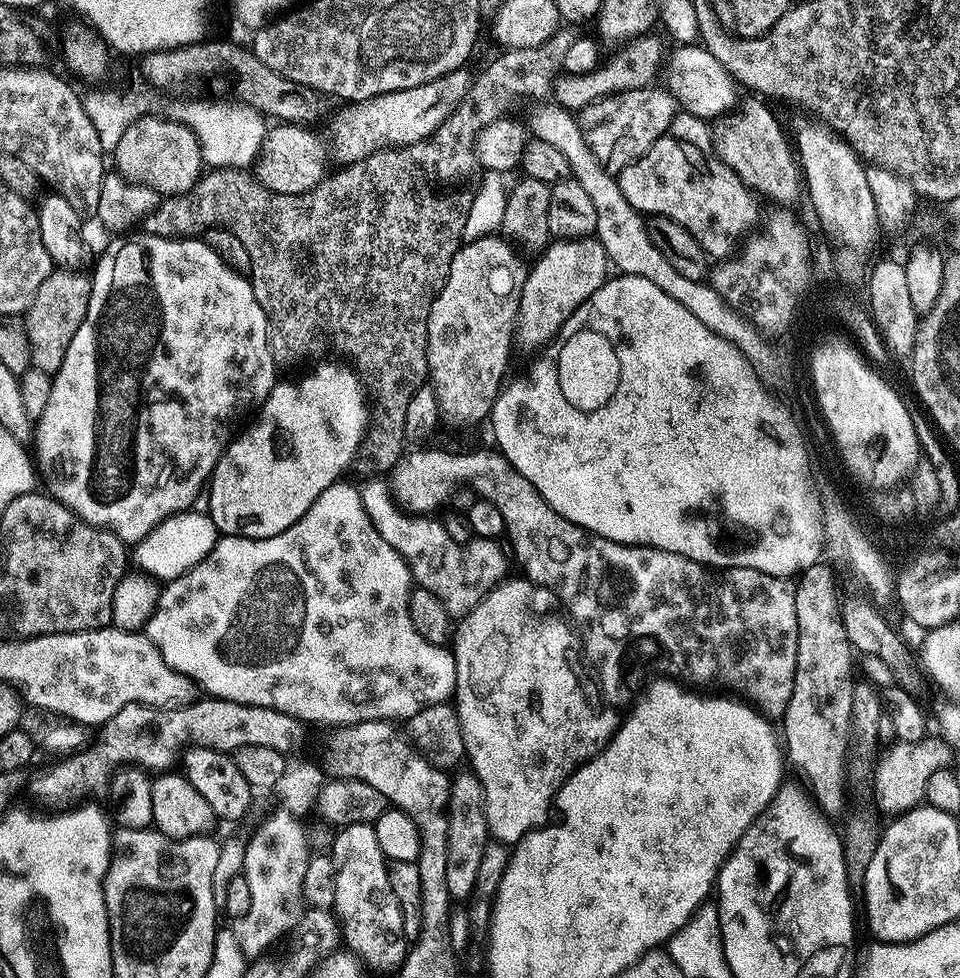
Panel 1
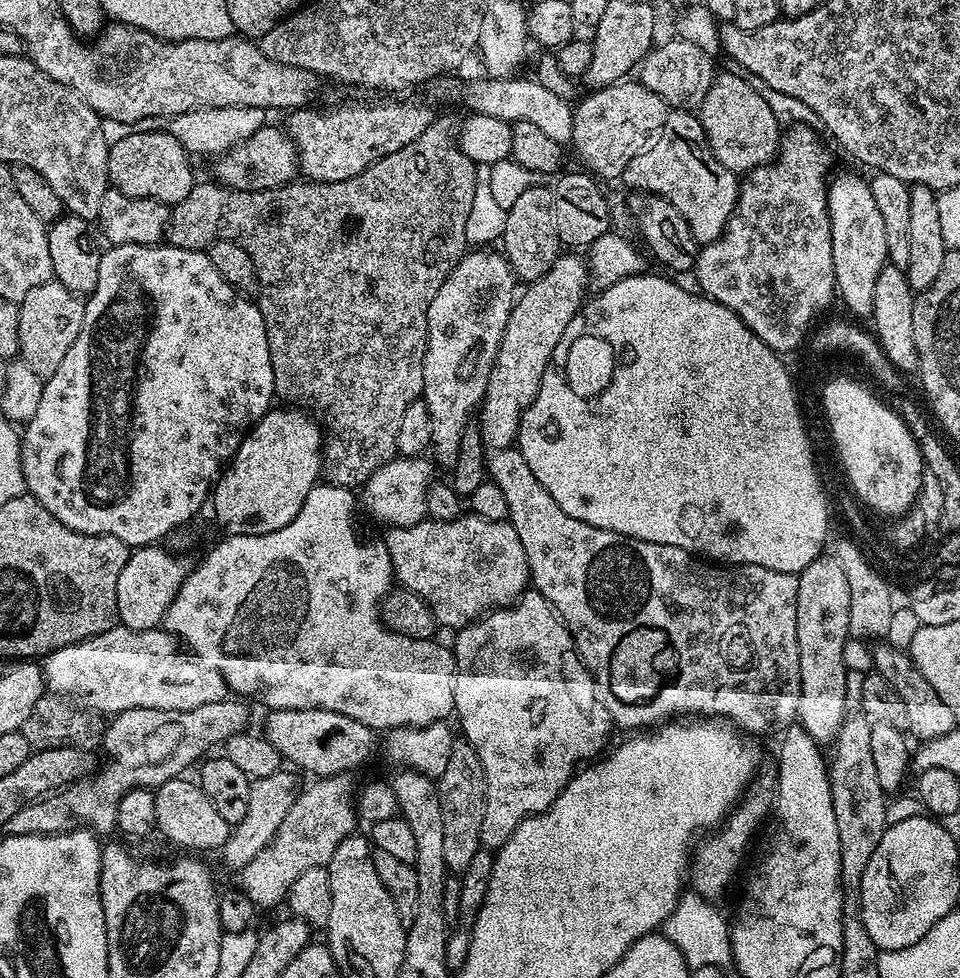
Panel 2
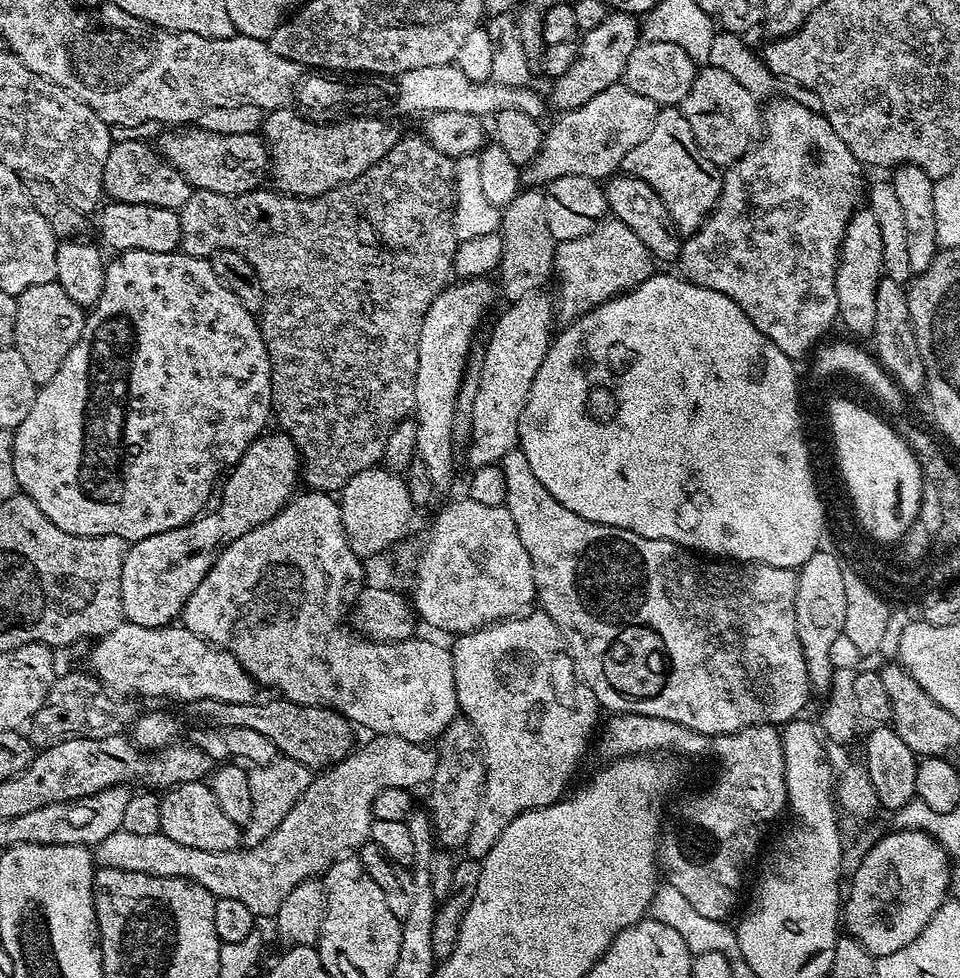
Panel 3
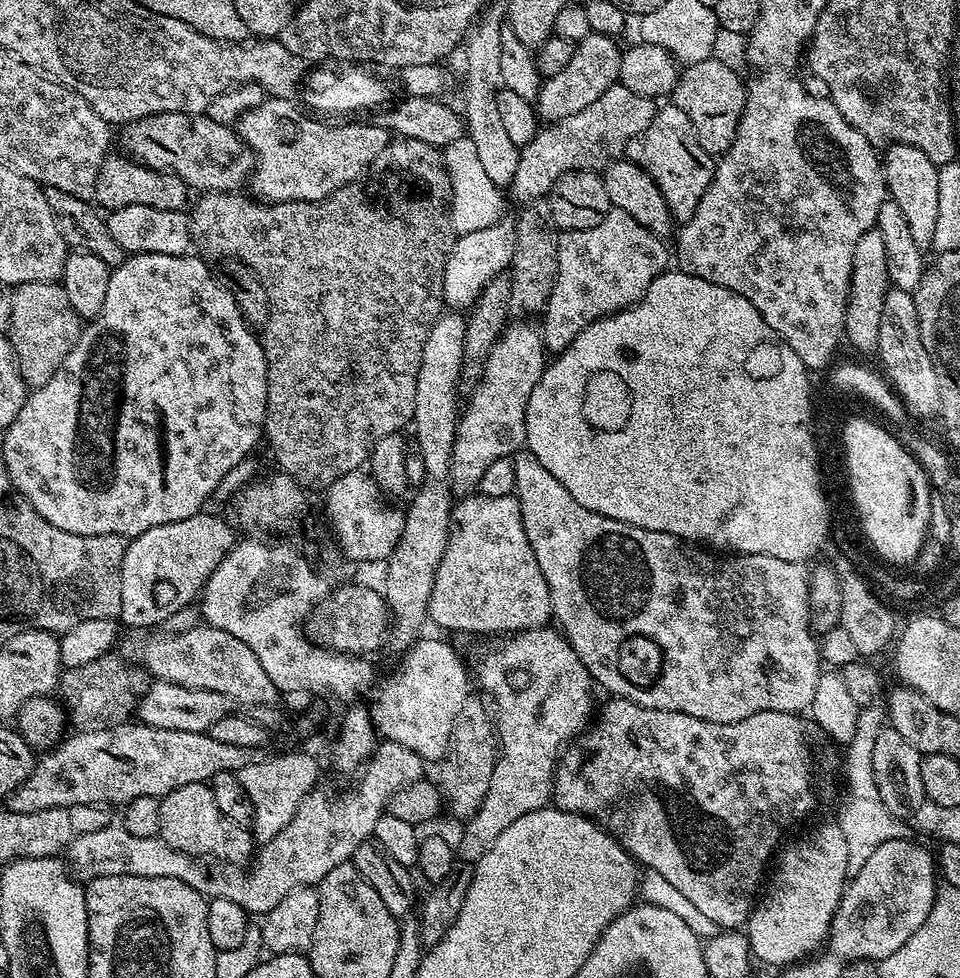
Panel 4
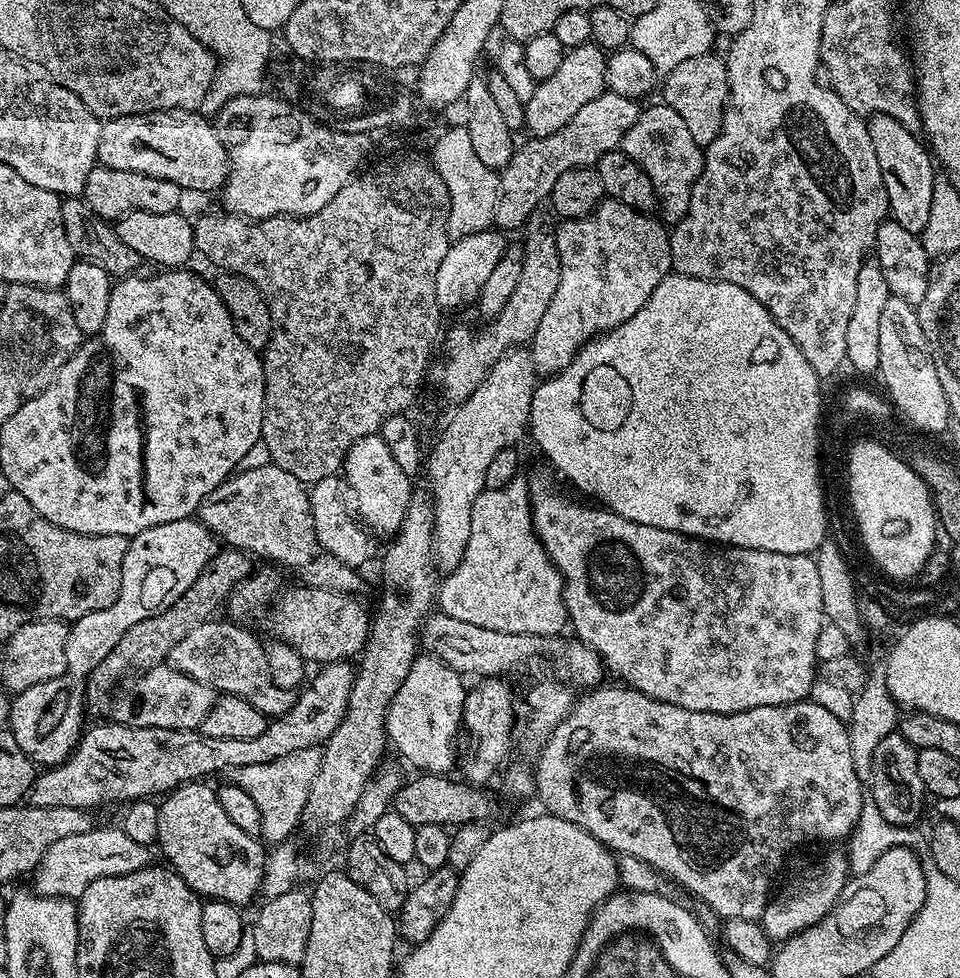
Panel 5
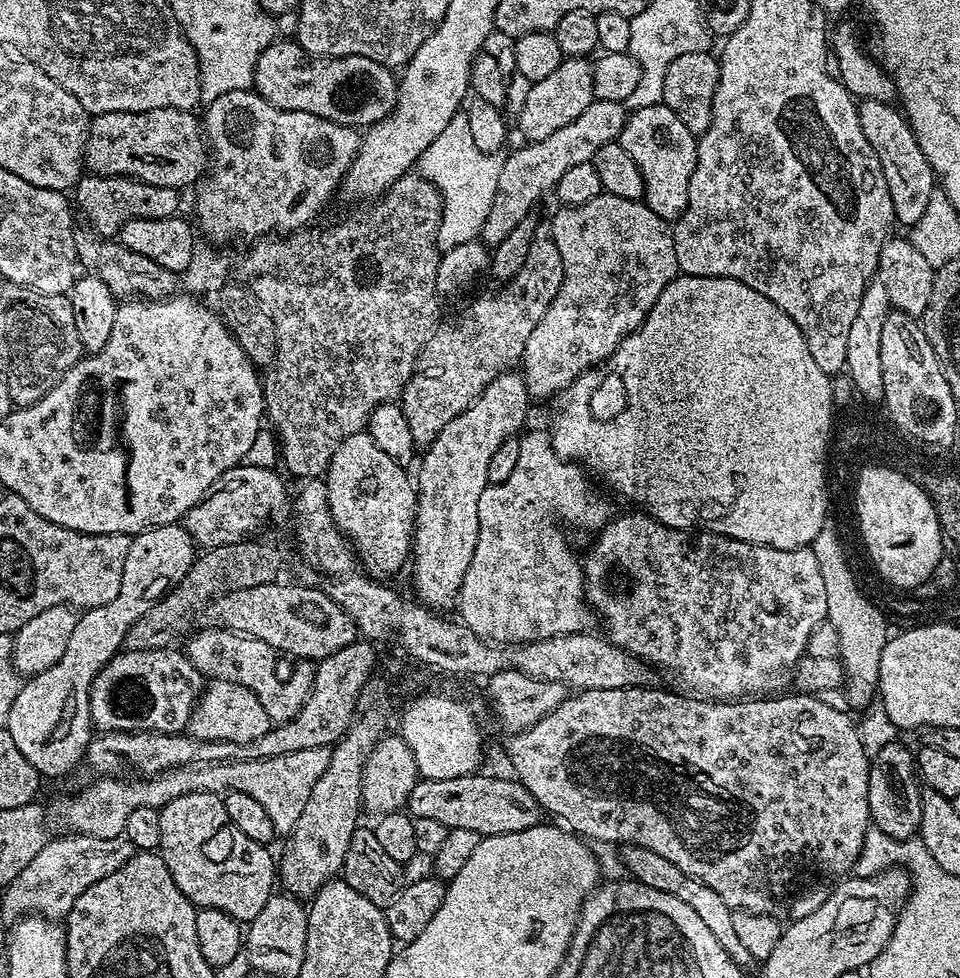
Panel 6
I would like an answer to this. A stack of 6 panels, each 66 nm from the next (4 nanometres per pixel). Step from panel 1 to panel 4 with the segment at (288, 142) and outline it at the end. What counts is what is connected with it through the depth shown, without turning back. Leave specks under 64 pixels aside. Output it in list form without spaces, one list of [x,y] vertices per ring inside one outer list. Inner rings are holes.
[[[154,114],[141,120],[135,120],[123,125],[119,129],[120,144],[123,155],[132,157],[139,164],[144,164],[147,168],[162,170],[182,178],[189,189],[197,193],[205,192],[236,192],[240,187],[249,183],[254,171],[254,157],[248,145],[240,139],[239,135],[229,125],[214,122],[206,114],[191,116],[190,114]]]

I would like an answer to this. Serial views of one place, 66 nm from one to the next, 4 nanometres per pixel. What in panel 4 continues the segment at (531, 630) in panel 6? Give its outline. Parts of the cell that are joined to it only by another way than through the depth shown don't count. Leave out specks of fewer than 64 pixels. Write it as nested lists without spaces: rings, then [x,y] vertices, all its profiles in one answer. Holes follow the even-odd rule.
[[[468,494],[464,500],[455,505],[452,510],[453,525],[448,533],[448,545],[444,551],[444,557],[438,567],[436,567],[436,577],[434,578],[434,590],[430,590],[430,606],[428,614],[431,623],[437,624],[440,628],[449,628],[452,632],[504,632],[500,634],[515,634],[525,632],[531,628],[543,628],[553,619],[552,603],[550,602],[550,590],[542,570],[538,566],[538,558],[534,558],[534,550],[530,550],[526,530],[522,526],[522,514],[520,513],[520,502],[515,495],[503,496],[502,498],[490,498],[479,494]]]

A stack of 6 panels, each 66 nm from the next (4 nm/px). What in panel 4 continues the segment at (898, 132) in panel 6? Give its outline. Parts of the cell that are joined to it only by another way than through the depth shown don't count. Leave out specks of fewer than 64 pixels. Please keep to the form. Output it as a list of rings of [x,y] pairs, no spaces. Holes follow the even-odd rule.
[[[890,144],[883,149],[882,163],[884,165],[884,187],[887,195],[898,202],[906,222],[910,226],[910,234],[914,242],[922,250],[932,248],[934,242],[934,225],[938,222],[938,174],[939,167],[918,146],[905,144]]]

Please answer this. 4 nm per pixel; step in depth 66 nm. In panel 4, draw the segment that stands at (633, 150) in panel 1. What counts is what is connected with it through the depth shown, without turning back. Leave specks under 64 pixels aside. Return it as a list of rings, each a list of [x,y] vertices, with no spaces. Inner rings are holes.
[[[618,82],[610,86],[610,90],[602,94],[602,98],[586,106],[586,110],[578,110],[578,114],[570,114],[570,118],[562,118],[556,124],[541,127],[536,137],[526,147],[520,149],[518,168],[514,172],[510,185],[510,192],[517,200],[517,205],[523,206],[545,199],[549,190],[554,186],[554,182],[558,182],[562,174],[570,174],[570,170],[586,170],[587,172],[603,170],[610,161],[617,159],[623,153],[630,138],[642,134],[642,130],[650,126],[657,107],[657,101],[653,97],[634,94],[634,90],[626,90],[626,86]]]

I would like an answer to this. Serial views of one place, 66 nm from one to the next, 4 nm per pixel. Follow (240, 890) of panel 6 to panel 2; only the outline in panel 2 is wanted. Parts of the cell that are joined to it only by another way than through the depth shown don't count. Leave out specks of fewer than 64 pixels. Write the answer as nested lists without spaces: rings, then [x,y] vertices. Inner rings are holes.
[[[188,778],[167,780],[155,789],[154,818],[156,819],[156,832],[164,835],[172,844],[180,848],[197,848],[200,852],[208,852],[211,848],[223,849],[228,840],[230,825],[222,814],[218,814],[214,802],[206,798],[199,783],[188,781]]]

